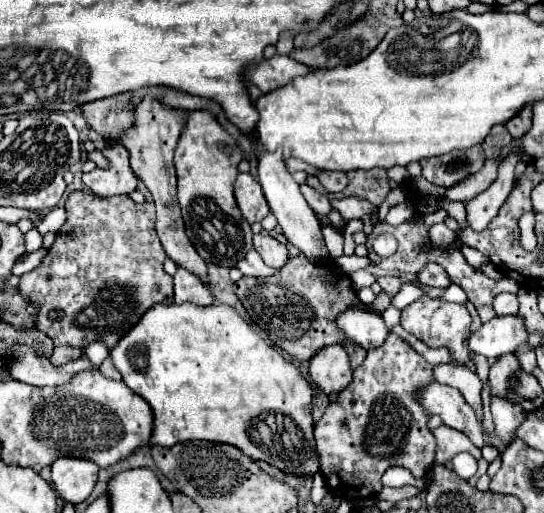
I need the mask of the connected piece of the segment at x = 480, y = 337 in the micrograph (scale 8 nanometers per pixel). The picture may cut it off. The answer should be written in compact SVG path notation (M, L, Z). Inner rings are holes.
M495 316L469 336L469 348L485 358L499 358L515 352L515 348L527 342L527 330L519 316Z

